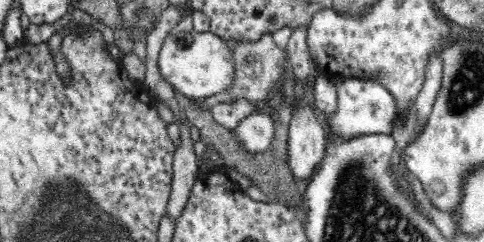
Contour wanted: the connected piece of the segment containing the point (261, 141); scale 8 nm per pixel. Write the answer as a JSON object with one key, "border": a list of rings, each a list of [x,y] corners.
{"border":[[[265,108],[246,117],[235,129],[235,133],[245,148],[255,154],[269,153],[278,137],[274,118]]]}

